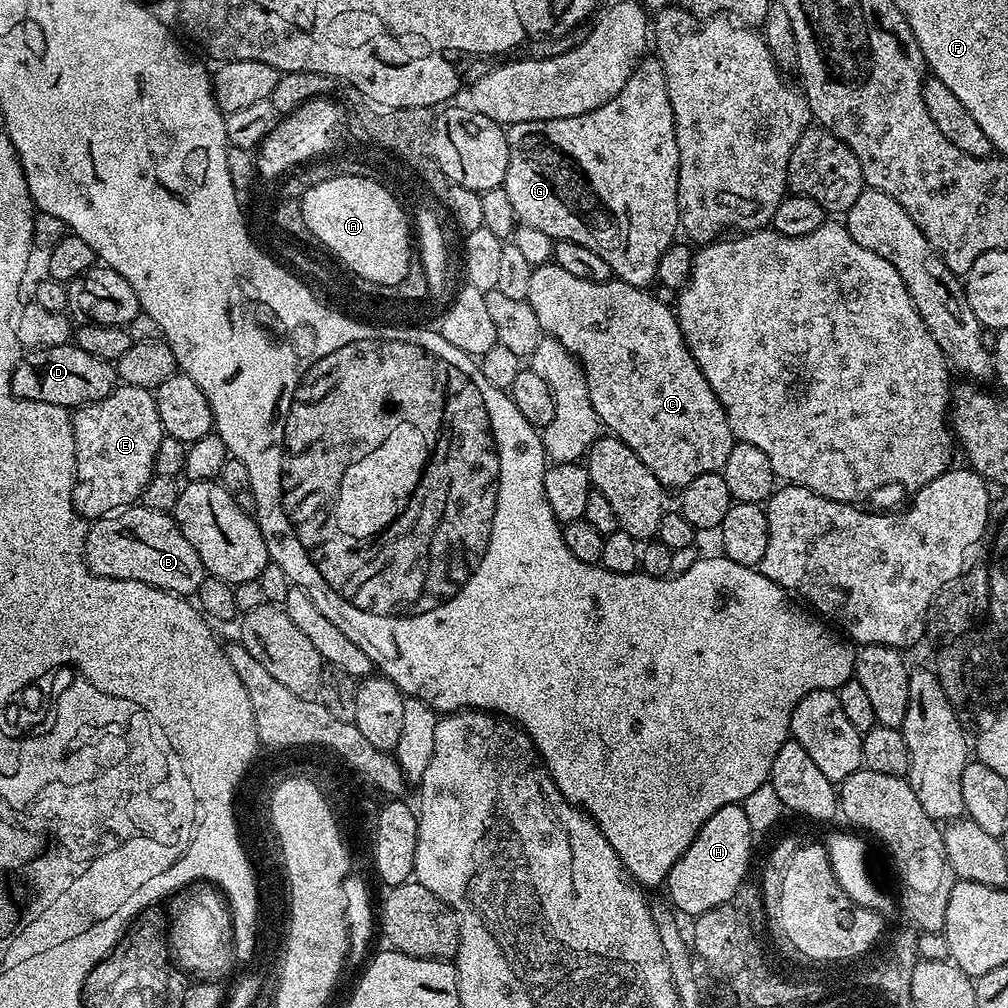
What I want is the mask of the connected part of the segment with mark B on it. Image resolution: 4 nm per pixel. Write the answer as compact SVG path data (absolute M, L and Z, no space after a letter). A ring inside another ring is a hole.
M129 506L91 521L84 535L82 560L95 576L142 582L185 598L195 594L206 575L194 546L186 542L175 519L143 506Z

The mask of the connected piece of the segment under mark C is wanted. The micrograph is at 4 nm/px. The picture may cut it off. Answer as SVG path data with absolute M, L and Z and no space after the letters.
M549 262L533 267L530 274L530 290L527 301L534 310L534 314L538 314L541 333L547 334L551 339L560 342L562 346L566 346L566 350L571 352L579 360L580 365L584 367L586 382L590 390L590 402L598 414L601 425L611 435L618 437L622 442L626 442L626 446L630 446L630 450L634 450L634 454L638 454L638 458L642 458L646 470L650 470L650 474L654 474L654 478L658 478L658 482L665 490L672 490L672 488L683 490L701 474L723 470L726 466L726 458L730 458L734 437L728 416L724 413L722 402L718 402L714 390L710 390L710 382L706 382L698 362L693 358L692 351L688 349L688 344L684 341L684 335L680 329L680 322L676 319L675 311L669 305L667 308L658 297L651 296L650 293L651 291L635 288L615 278L606 282L586 282L583 278L578 278L575 274L569 274L566 270L562 270L562 266Z

